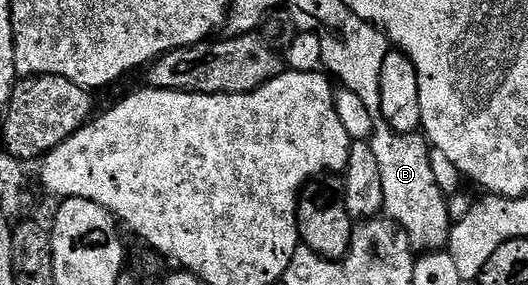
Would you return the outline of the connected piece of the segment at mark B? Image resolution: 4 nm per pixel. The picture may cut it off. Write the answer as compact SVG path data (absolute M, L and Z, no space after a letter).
M377 125L369 142L381 169L381 185L385 188L383 211L386 218L402 232L416 252L444 250L451 238L453 218L447 208L448 196L435 180L431 164L432 148L426 138L419 133L398 135L392 127Z

